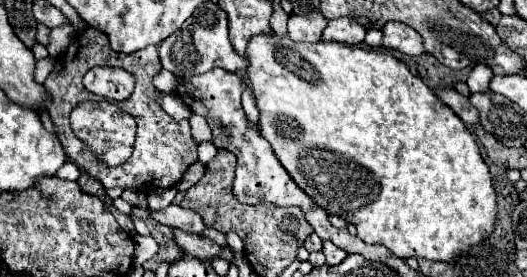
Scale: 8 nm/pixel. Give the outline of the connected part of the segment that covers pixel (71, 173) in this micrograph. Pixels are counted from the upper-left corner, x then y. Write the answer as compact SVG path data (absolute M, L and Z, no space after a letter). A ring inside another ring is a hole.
M65 162L59 170L57 170L57 176L63 178L63 180L77 180L81 176L81 170L77 168L77 164L73 162Z

